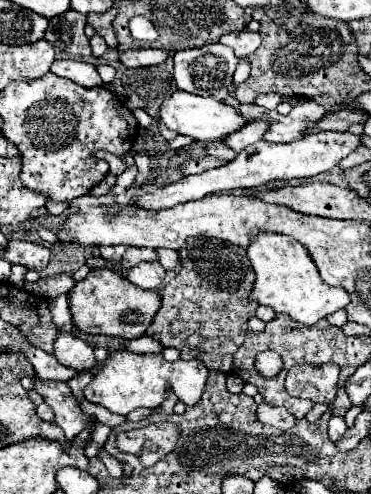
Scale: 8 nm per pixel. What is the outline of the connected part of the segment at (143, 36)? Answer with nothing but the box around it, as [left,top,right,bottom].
[129,16,157,42]

